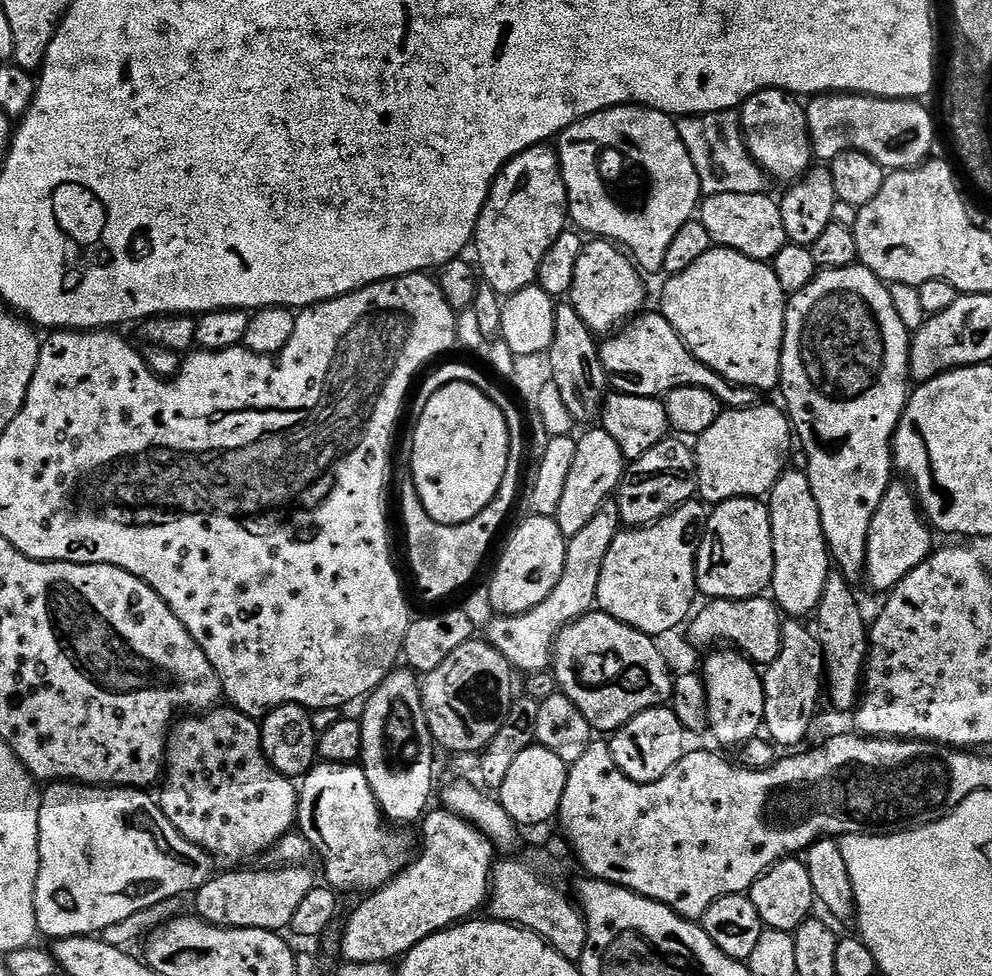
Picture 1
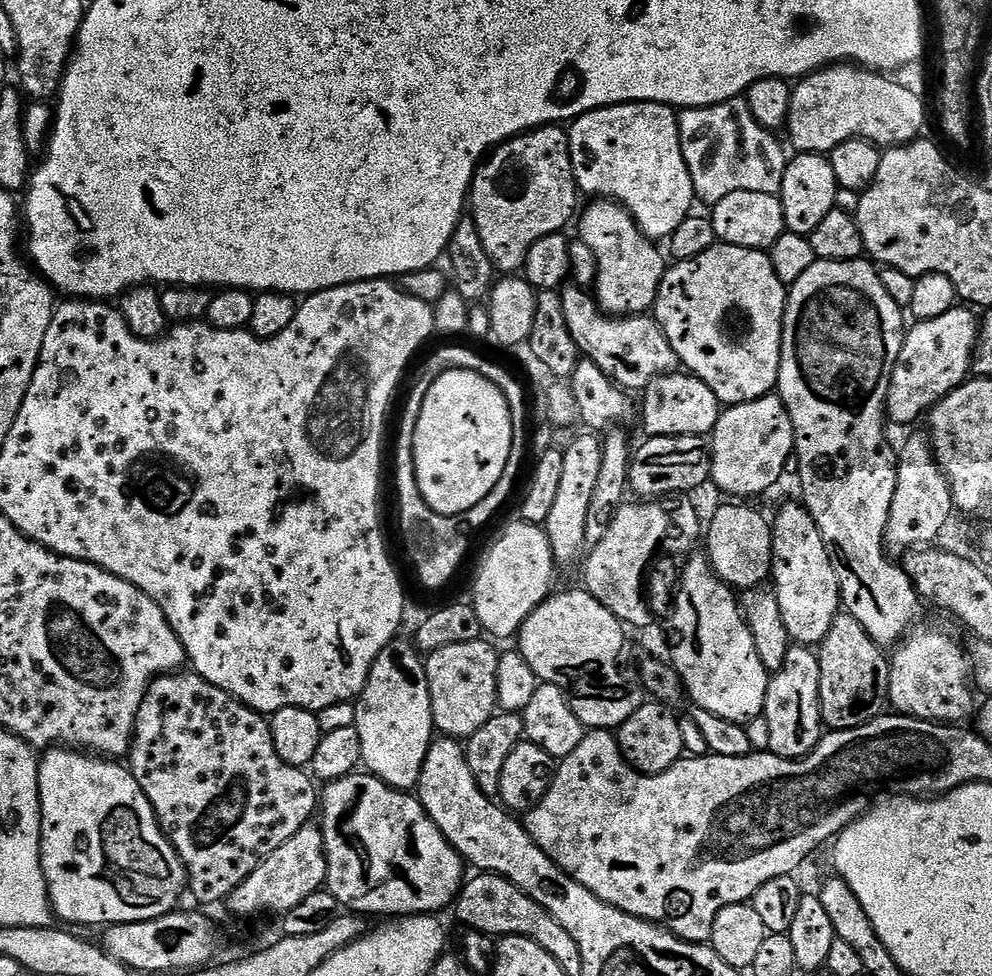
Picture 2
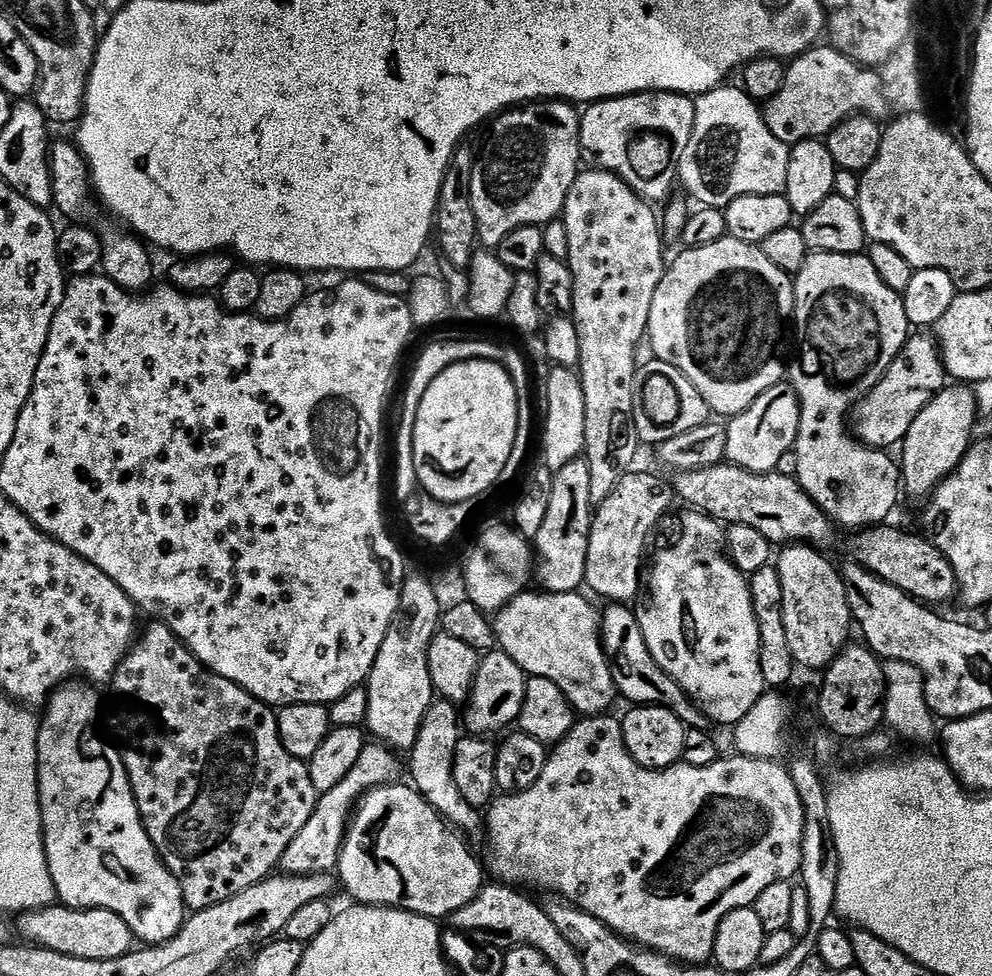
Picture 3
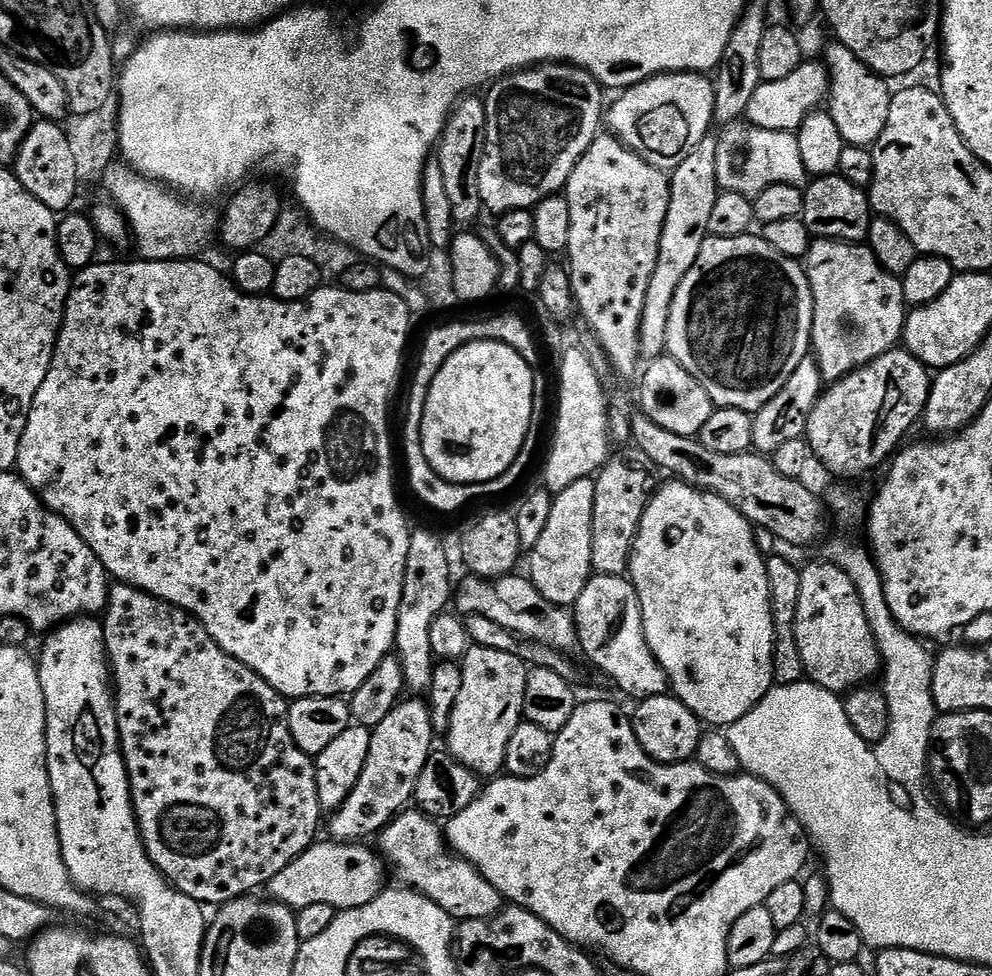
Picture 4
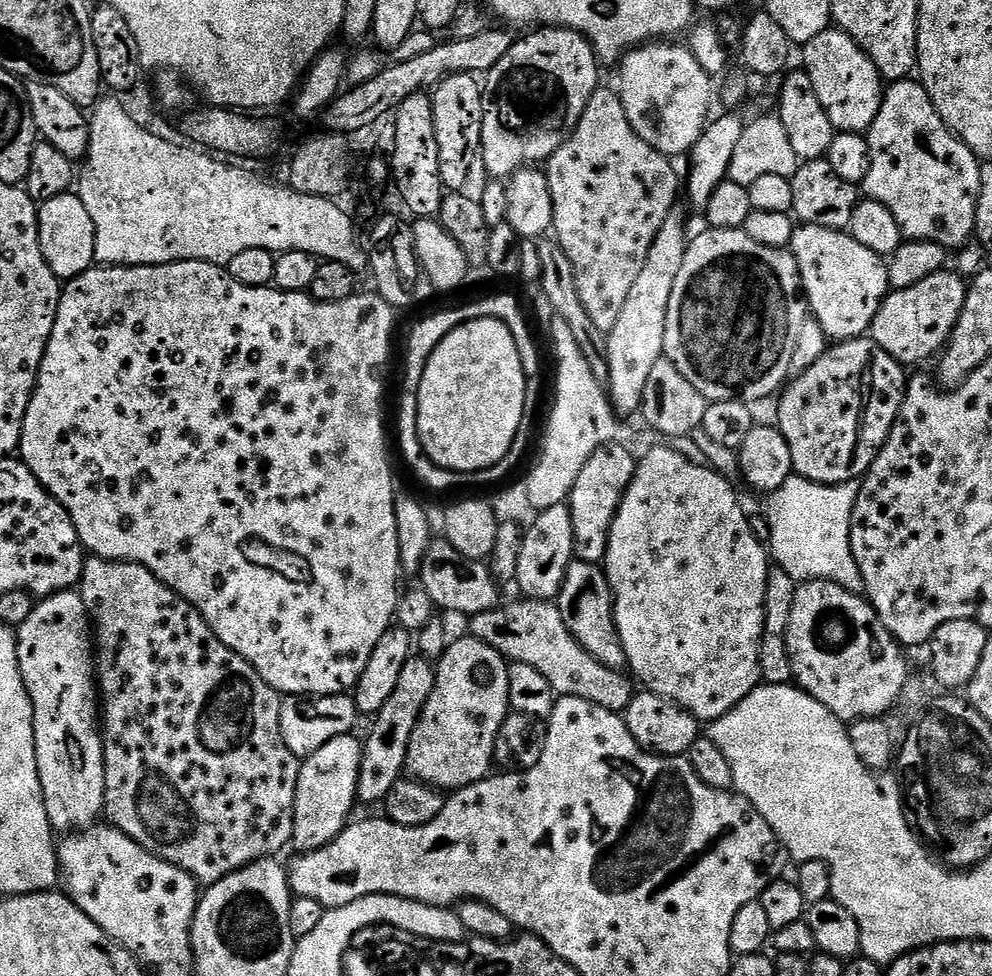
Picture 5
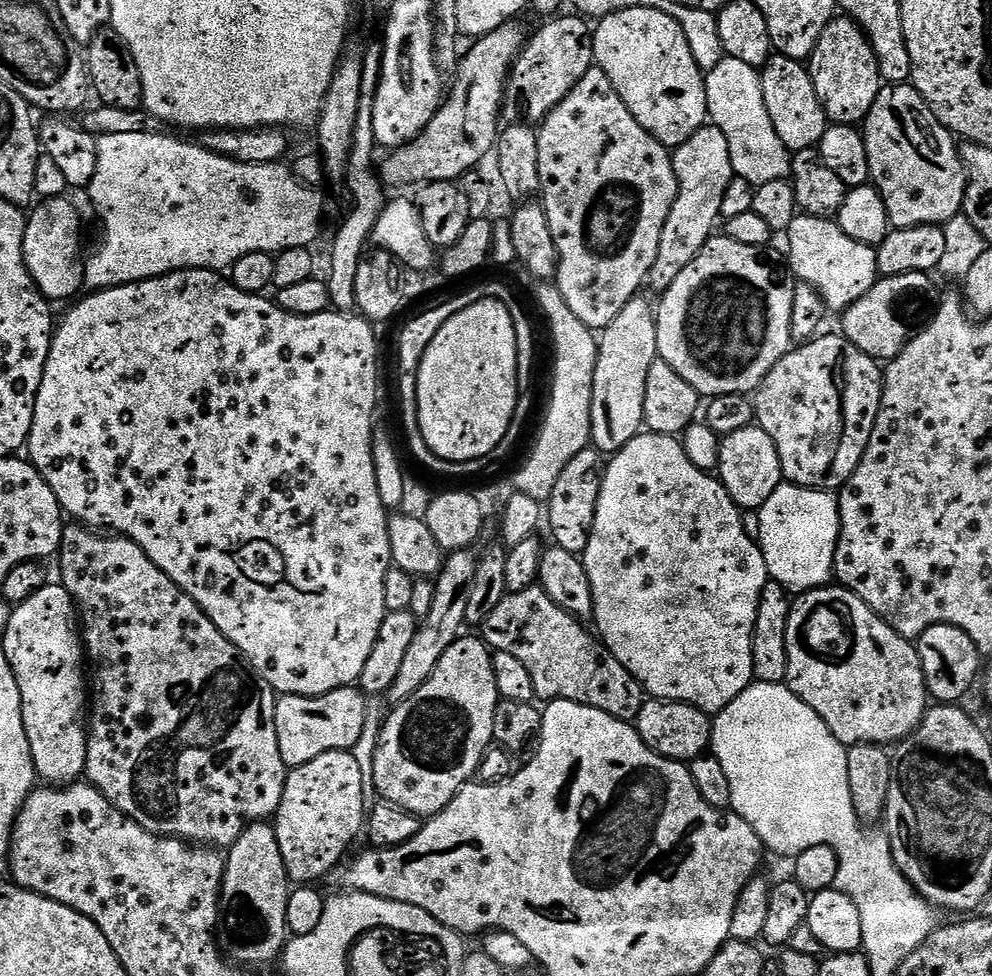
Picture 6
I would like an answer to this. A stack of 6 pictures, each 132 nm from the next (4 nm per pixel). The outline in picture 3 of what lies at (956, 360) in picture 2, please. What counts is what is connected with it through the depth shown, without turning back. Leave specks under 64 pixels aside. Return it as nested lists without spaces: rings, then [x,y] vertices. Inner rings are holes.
[[[912,334],[904,348],[894,358],[886,374],[866,394],[854,409],[854,432],[859,439],[881,450],[891,449],[891,444],[899,445],[910,422],[922,414],[922,410],[946,387],[944,362],[940,358],[940,345],[928,334]]]

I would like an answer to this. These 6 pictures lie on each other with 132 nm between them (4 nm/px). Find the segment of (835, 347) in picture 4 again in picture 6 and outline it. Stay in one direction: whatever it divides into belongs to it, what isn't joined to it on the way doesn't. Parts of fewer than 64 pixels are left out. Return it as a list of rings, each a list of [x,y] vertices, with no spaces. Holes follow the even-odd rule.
[[[797,214],[794,222],[790,222],[786,239],[786,263],[791,275],[797,281],[814,286],[833,313],[843,313],[875,286],[878,279],[876,248],[871,244],[854,242],[854,238],[843,232],[835,219]]]

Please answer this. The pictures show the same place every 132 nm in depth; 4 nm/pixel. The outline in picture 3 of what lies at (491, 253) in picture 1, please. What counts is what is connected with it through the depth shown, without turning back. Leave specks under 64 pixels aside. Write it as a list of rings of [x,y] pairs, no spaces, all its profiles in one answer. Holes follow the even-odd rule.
[[[537,100],[507,109],[491,121],[484,149],[476,156],[472,175],[472,205],[477,237],[485,249],[494,250],[518,226],[541,226],[557,219],[582,168],[580,155],[581,113],[567,100]]]

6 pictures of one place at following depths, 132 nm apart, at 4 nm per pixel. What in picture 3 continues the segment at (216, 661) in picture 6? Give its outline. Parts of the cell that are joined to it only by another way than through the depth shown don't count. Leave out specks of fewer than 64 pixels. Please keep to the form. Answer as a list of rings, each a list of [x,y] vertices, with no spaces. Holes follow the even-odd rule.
[[[152,622],[145,632],[143,629],[139,633],[138,639],[125,654],[124,661],[118,665],[112,675],[110,688],[116,691],[116,696],[120,699],[120,708],[124,711],[124,717],[120,720],[120,740],[118,739],[120,756],[124,760],[124,769],[128,775],[144,829],[146,834],[150,834],[150,842],[154,842],[156,852],[170,870],[170,874],[178,878],[178,886],[182,886],[185,909],[201,912],[210,906],[218,906],[218,902],[226,902],[234,898],[234,894],[242,894],[242,890],[250,890],[250,886],[267,880],[273,875],[286,846],[290,846],[290,842],[294,842],[294,837],[302,830],[302,826],[310,822],[310,814],[314,814],[318,799],[307,763],[294,758],[286,750],[286,746],[282,746],[276,721],[277,713],[242,686],[230,682],[230,678],[222,678],[218,673],[211,672],[165,624],[159,622]]]

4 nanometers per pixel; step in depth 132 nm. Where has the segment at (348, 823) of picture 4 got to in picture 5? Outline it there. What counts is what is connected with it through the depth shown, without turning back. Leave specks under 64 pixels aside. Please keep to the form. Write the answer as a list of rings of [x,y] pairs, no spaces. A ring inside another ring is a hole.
[[[413,658],[402,666],[402,675],[398,677],[398,683],[394,686],[394,694],[386,698],[386,706],[378,710],[371,717],[372,729],[368,737],[363,737],[362,762],[358,770],[358,786],[356,795],[359,803],[379,805],[390,794],[390,786],[402,778],[405,771],[404,763],[408,757],[410,746],[410,734],[414,734],[414,726],[434,690],[436,681],[435,667],[423,658]]]

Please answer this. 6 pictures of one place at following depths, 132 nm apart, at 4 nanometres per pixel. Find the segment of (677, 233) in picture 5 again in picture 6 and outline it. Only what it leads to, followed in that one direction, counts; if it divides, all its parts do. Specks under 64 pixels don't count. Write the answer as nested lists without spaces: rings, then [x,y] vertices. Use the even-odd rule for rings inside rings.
[[[637,296],[623,307],[614,322],[599,337],[597,366],[591,402],[591,445],[605,456],[620,452],[644,426],[646,377],[659,355],[655,309]]]

